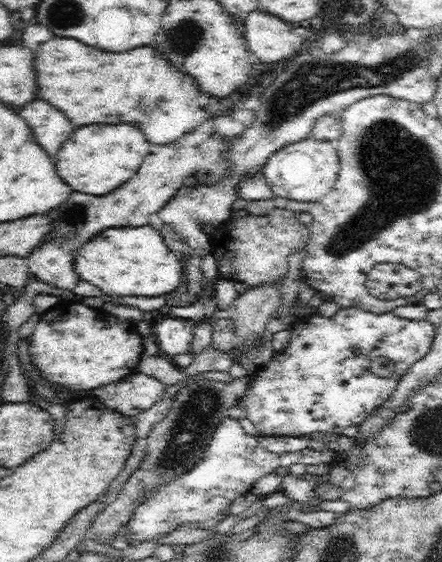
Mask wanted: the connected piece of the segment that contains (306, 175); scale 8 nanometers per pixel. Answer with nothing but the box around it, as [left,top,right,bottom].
[260,136,339,205]

